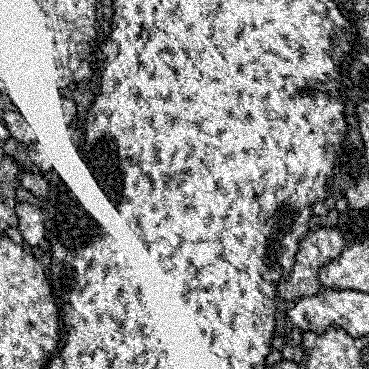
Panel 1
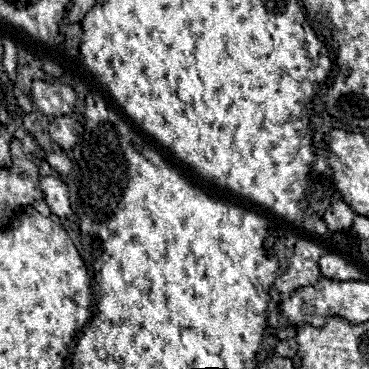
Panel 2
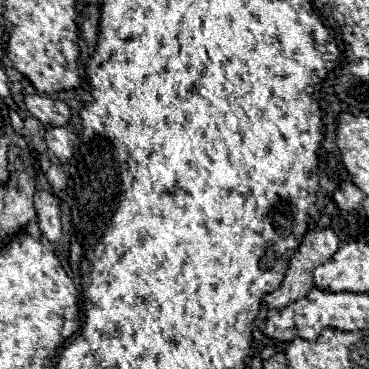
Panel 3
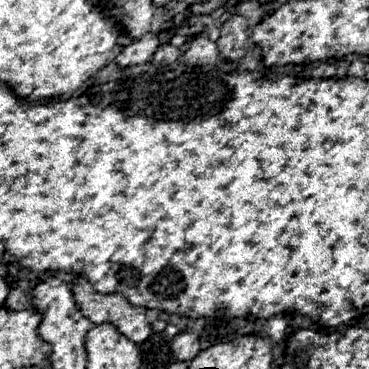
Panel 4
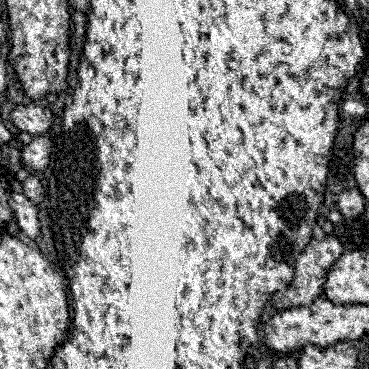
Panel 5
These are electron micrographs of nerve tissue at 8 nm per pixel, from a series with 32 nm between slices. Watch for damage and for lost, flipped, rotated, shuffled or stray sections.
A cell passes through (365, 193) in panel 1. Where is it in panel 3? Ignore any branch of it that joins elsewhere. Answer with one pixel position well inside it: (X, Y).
(349, 197)

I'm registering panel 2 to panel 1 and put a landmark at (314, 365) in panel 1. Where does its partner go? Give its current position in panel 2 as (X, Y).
(310, 357)

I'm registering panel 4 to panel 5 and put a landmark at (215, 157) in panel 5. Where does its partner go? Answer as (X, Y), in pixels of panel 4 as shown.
(215, 197)

